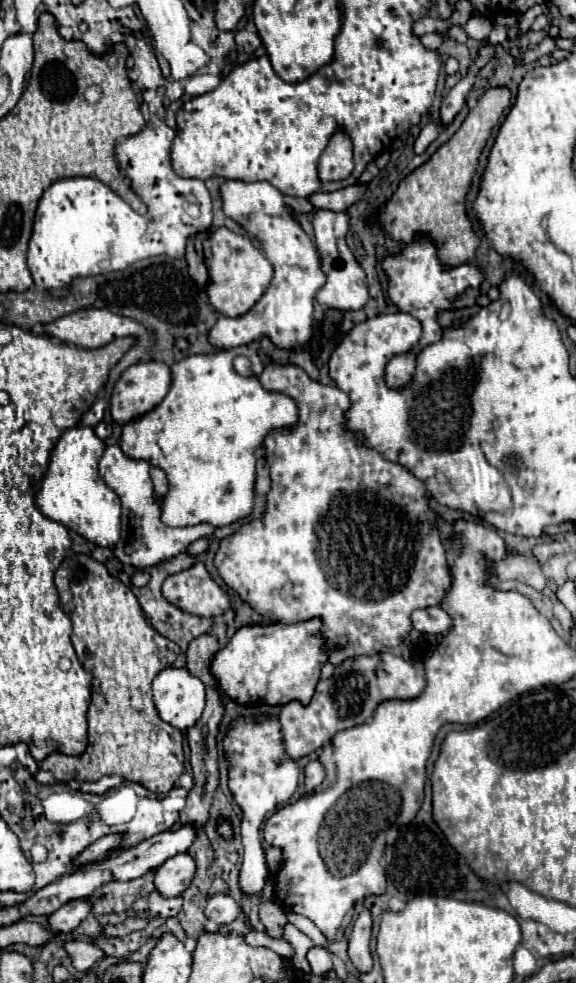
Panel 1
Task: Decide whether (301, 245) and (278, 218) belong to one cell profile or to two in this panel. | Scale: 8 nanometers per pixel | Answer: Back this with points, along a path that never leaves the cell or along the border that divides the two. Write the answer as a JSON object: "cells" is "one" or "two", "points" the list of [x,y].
{"cells":"one","points":[[299,246]]}

